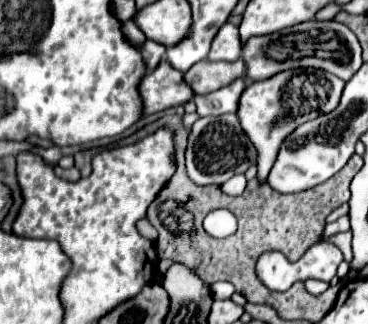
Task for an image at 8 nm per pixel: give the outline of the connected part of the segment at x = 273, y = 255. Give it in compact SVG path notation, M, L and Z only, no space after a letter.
M318 242L298 262L288 262L280 252L266 252L256 264L258 278L276 292L288 290L294 282L324 280L330 282L336 276L342 252L332 242Z

